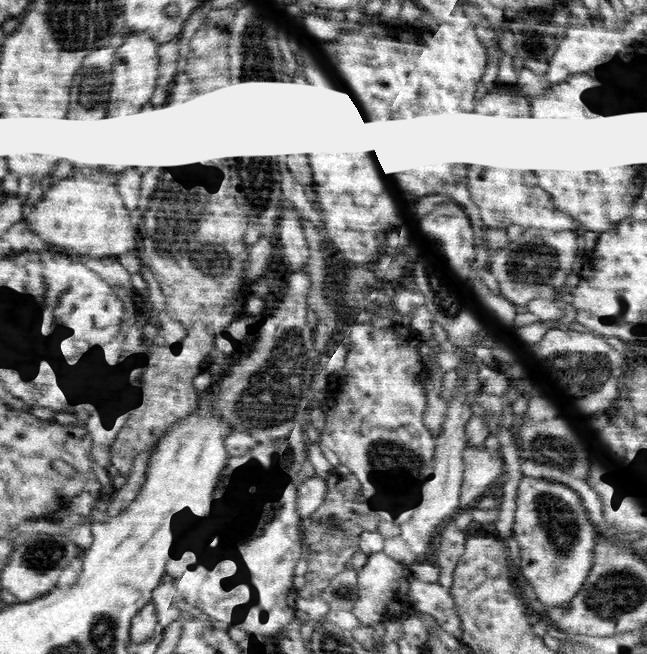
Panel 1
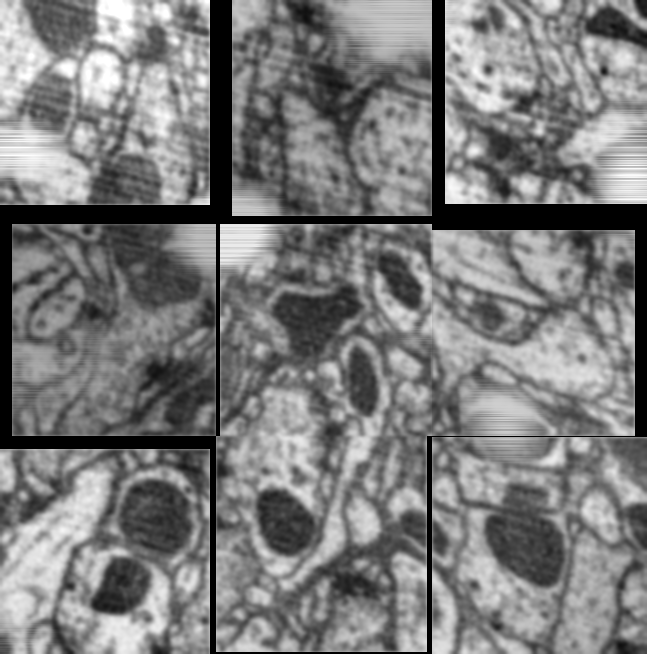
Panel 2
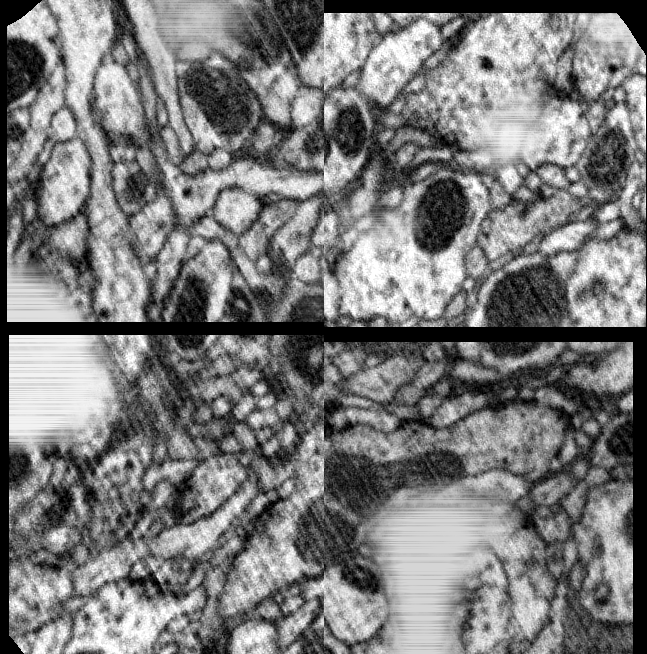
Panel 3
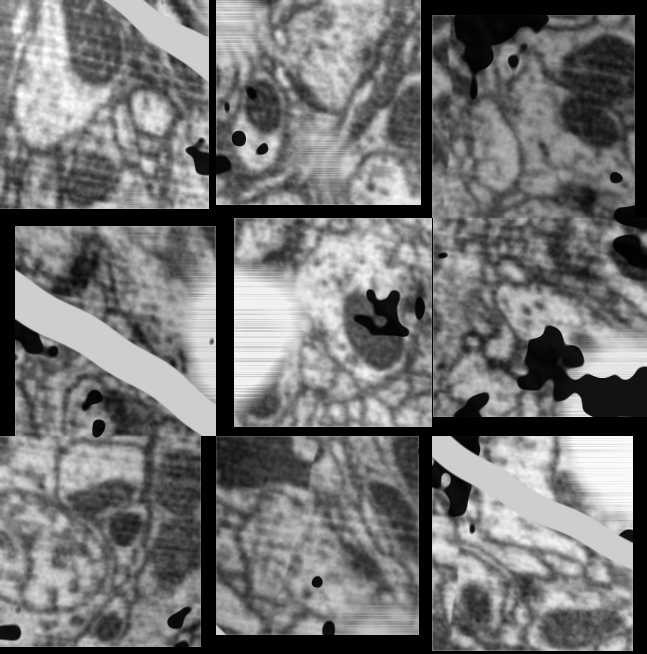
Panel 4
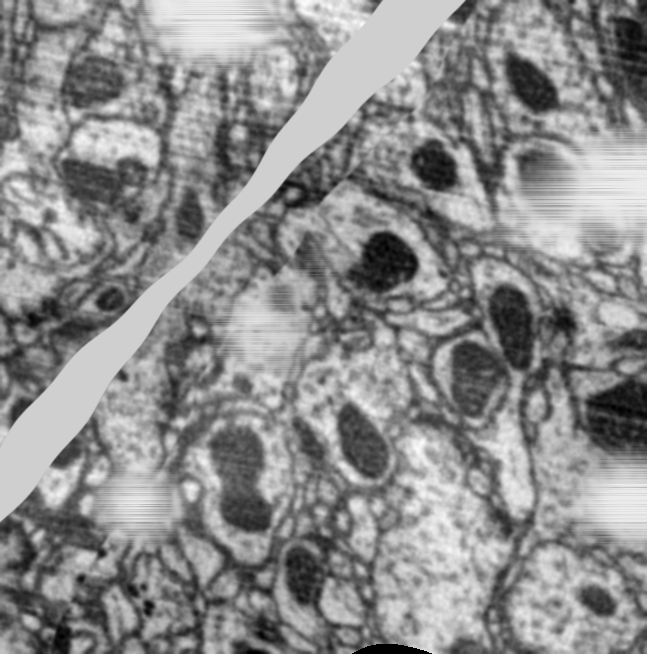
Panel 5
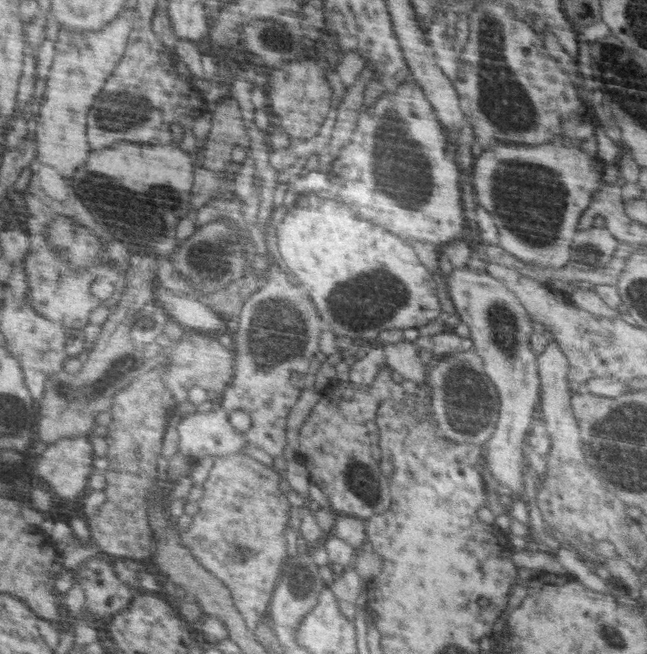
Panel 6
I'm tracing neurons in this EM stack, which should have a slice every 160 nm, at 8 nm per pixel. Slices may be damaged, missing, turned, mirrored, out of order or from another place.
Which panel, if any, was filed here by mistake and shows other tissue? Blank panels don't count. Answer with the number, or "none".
none

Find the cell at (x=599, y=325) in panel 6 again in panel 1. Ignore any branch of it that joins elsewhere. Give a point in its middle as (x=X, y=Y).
(x=573, y=373)

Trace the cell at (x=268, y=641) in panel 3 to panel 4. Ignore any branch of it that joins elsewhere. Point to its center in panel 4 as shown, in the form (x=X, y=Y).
(x=153, y=112)

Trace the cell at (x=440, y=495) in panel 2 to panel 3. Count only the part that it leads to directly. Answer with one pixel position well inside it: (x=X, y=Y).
(x=307, y=104)

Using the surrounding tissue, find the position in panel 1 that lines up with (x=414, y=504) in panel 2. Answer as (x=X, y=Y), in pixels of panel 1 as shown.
(x=533, y=419)

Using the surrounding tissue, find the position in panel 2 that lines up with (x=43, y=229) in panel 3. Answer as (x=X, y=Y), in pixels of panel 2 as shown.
(x=562, y=195)

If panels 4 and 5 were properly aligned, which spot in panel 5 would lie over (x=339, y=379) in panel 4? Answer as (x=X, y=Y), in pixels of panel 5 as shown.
(x=328, y=489)

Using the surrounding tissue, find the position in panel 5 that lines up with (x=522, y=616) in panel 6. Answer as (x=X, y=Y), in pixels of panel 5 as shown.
(x=523, y=589)

